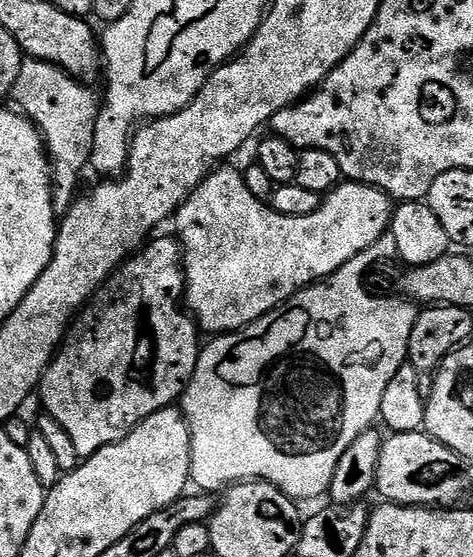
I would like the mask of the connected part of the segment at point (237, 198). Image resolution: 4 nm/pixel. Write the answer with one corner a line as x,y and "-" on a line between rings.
218,166
214,168
209,173
209,177
182,202
180,208
175,213
175,221
177,220
177,232
175,231
175,236
176,239
181,241
183,267
185,269
185,294
183,300
187,305
188,311
195,317
196,323
199,325
202,333
213,332
209,334
224,334
226,332
237,332
239,329
245,328
251,322
255,322
261,316
268,314
272,308
277,308
285,303
296,292
301,292
304,288
310,287
320,281
328,280
329,277
334,276
347,262
351,262
351,258
363,254
378,238
389,232
389,222
393,219
395,204
382,188
372,188
370,184
342,182
322,199
321,204
311,214
294,218
287,214
279,214
266,201
255,198
255,194
251,194
251,190
247,190
247,182
244,175
240,171
236,172
233,168
225,167
229,166

